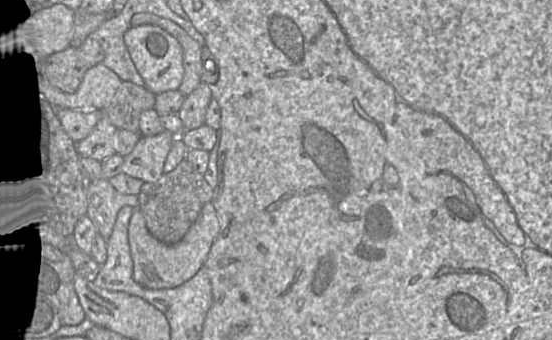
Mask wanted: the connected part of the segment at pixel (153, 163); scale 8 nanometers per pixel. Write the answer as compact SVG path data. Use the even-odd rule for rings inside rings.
M167 130L155 136L141 137L132 152L123 158L121 173L144 183L156 182L163 174L165 160L176 137L178 136Z

